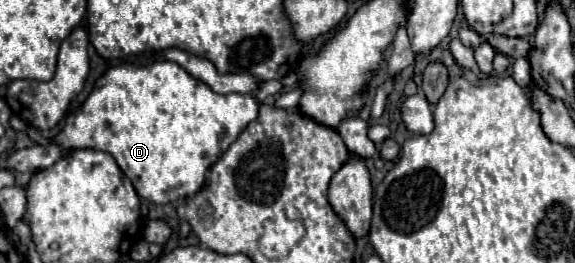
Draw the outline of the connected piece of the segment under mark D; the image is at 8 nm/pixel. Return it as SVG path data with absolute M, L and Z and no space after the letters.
M155 61L151 65L125 63L111 67L97 79L79 115L69 117L61 133L47 139L47 143L57 143L61 149L89 147L111 153L121 171L133 181L133 187L141 199L167 205L181 197L195 195L203 187L207 171L221 159L237 135L241 135L241 131L257 119L257 115L259 103L253 95L219 95L173 61Z

